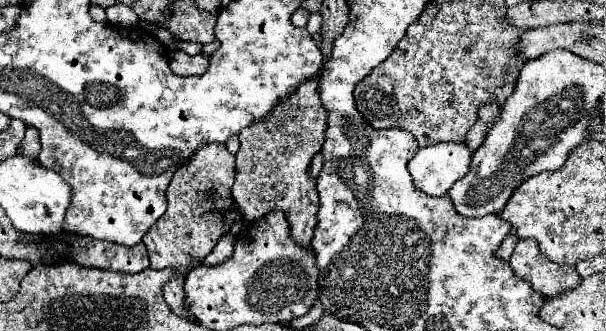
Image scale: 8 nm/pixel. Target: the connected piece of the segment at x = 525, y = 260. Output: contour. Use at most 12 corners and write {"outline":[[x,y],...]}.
{"outline":[[520,238],[508,262],[542,296],[582,282],[572,264],[550,262]]}

